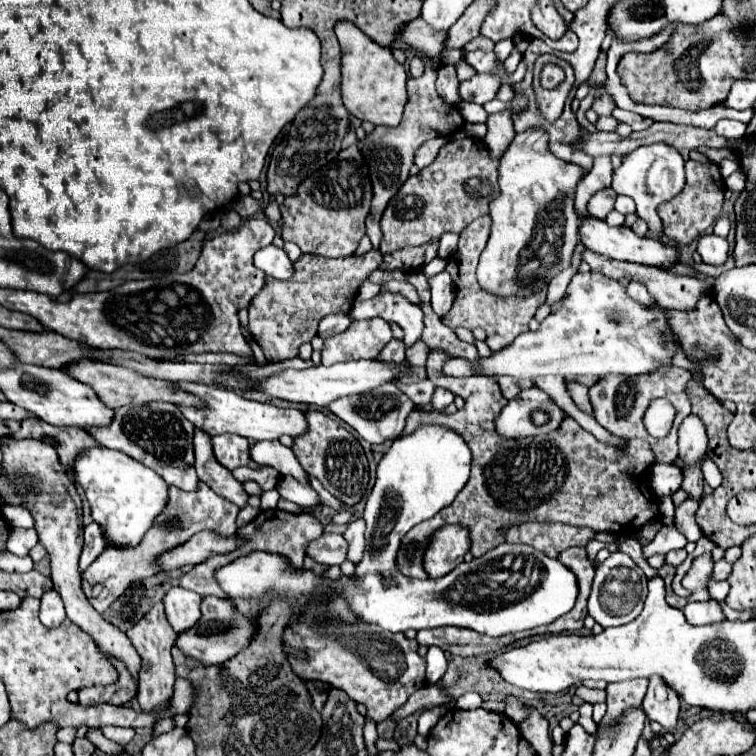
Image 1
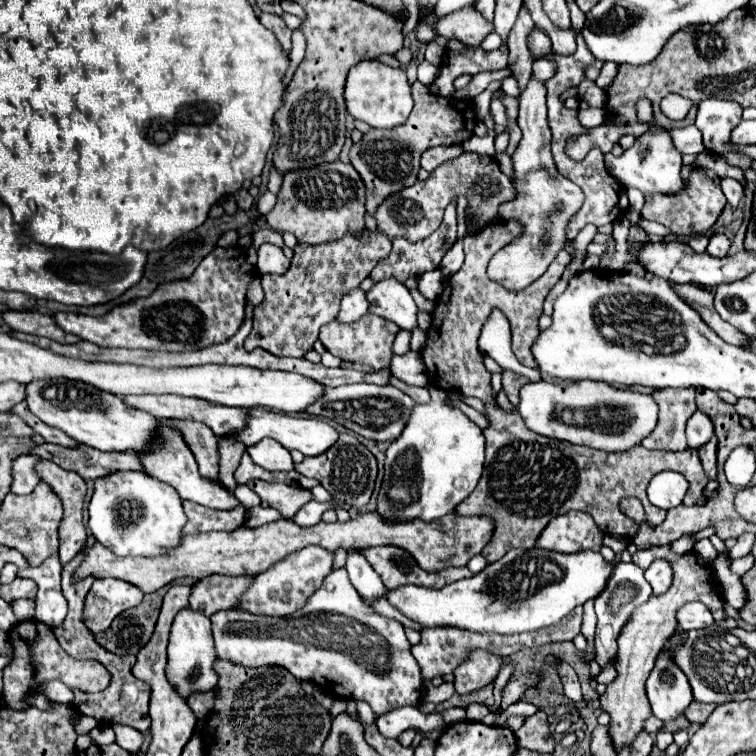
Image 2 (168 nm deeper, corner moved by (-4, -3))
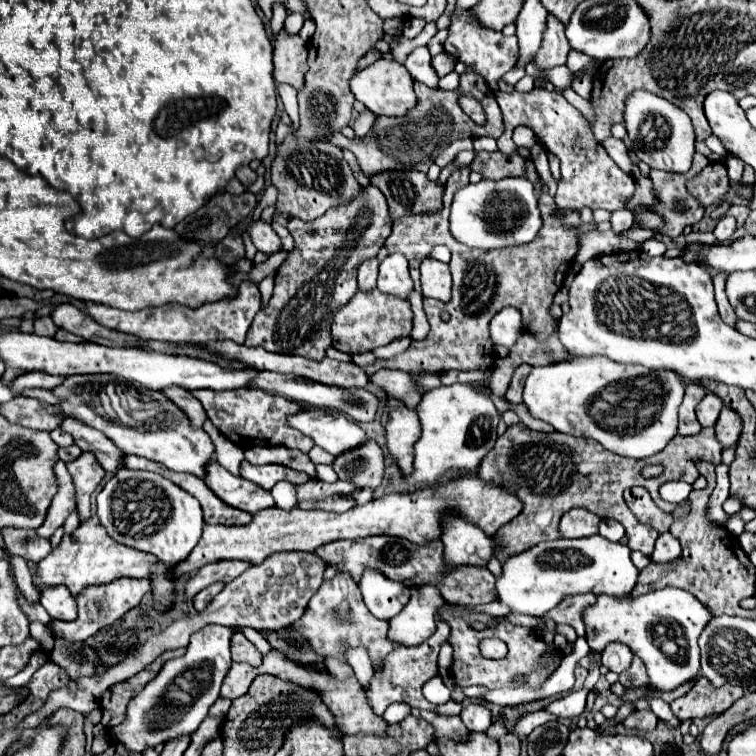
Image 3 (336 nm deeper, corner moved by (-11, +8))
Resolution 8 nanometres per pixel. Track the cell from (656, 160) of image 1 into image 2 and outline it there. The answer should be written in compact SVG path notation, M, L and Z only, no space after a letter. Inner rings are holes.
M666 132L660 134L642 134L636 138L634 146L624 150L622 156L606 156L606 168L610 176L614 176L624 188L638 188L642 194L680 194L684 192L682 180L682 154L672 144Z

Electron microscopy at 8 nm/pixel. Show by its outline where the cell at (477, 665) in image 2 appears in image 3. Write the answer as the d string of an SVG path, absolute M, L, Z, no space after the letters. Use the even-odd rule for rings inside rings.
M451 607L451 609L443 609L443 611L441 611L441 613L439 613L439 617L441 617L441 621L445 621L445 623L447 623L447 625L449 625L449 627L451 627L451 635L449 635L449 643L451 643L451 647L453 647L453 665L451 665L451 679L453 679L453 681L455 681L455 683L457 683L457 685L463 685L463 687L467 687L467 685L485 685L485 687L487 687L487 689L495 689L495 687L499 687L499 685L509 685L509 683L511 683L511 681L515 681L515 679L517 679L517 677L521 677L521 685L531 685L531 687L541 687L541 683L543 683L543 681L545 681L545 679L547 679L547 677L549 677L549 675L551 675L551 673L553 673L553 671L555 671L555 669L557 669L557 667L559 667L559 663L561 663L561 653L559 653L559 651L555 651L555 649L553 649L553 647L549 647L549 645L547 645L547 643L545 643L545 641L543 641L543 639L541 639L541 635L539 635L539 631L537 631L537 629L527 629L527 627L521 627L521 625L513 625L513 623L509 623L509 621L495 621L495 617L491 617L491 615L487 615L487 613L475 613L475 611L467 611L467 609L465 609L465 607ZM471 621L483 621L483 623L485 623L485 631L475 631L475 629L471 629L471 627L469 627L469 623L471 623ZM485 637L497 637L497 639L501 639L501 641L505 641L505 643L507 643L507 649L509 649L509 651L507 651L507 655L505 655L505 657L503 657L503 659L499 659L499 661L495 661L495 659L485 659L485 657L483 657L483 655L481 655L481 653L479 653L479 643L481 643L481 639L485 639ZM549 649L553 649L553 653L555 653L555 659L553 659L553 663L543 663L543 661L541 661L541 657L543 657L543 655L545 655L545 653L547 653L547 651L549 651Z

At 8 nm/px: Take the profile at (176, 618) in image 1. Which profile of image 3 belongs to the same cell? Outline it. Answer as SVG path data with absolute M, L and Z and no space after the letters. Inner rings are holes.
M207 625L195 633L187 645L187 653L183 657L169 659L157 677L129 701L123 723L111 729L111 739L131 753L143 753L147 747L155 749L171 739L193 735L201 721L209 715L211 705L217 701L221 681L231 667L231 635L233 631L223 625Z

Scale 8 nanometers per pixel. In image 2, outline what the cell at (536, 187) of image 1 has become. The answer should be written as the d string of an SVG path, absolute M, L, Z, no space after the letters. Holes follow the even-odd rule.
M530 78L526 90L520 94L518 100L520 100L518 126L522 130L522 140L512 154L512 166L514 166L512 184L514 184L516 196L514 200L500 204L498 216L502 220L516 220L522 232L502 250L498 250L488 264L488 278L512 292L524 290L548 270L556 254L564 250L564 246L568 244L568 236L566 236L568 222L584 202L584 192L574 182L564 178L552 160L552 152L550 152L552 132L548 126L544 84Z

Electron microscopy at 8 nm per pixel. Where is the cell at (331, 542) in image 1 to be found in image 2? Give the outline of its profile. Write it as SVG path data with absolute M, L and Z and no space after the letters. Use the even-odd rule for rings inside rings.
M308 546L300 552L292 552L284 560L276 562L272 568L256 576L256 584L248 588L244 600L240 600L238 608L244 608L252 614L266 614L266 616L288 616L304 606L308 596L320 588L322 580L332 572L334 552L322 546Z

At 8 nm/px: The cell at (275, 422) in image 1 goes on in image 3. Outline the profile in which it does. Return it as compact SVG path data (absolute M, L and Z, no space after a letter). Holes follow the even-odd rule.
M309 407L293 415L289 425L311 437L315 445L329 451L331 455L343 455L367 443L365 431L343 413L335 415L325 409Z

